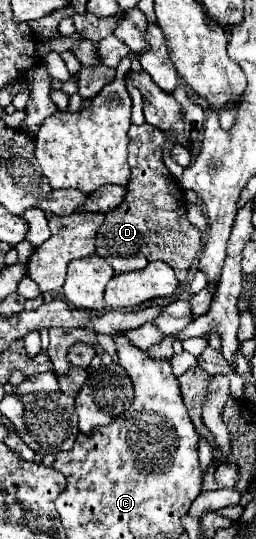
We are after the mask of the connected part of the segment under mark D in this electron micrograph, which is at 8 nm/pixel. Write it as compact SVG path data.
M141 124L131 126L127 136L131 166L127 194L115 210L105 214L105 222L97 232L95 254L107 260L115 274L143 270L149 262L163 260L175 270L177 280L183 282L201 252L201 232L187 220L185 194L178 183L172 183L171 174L163 164L161 146L165 144L165 134L151 124Z

